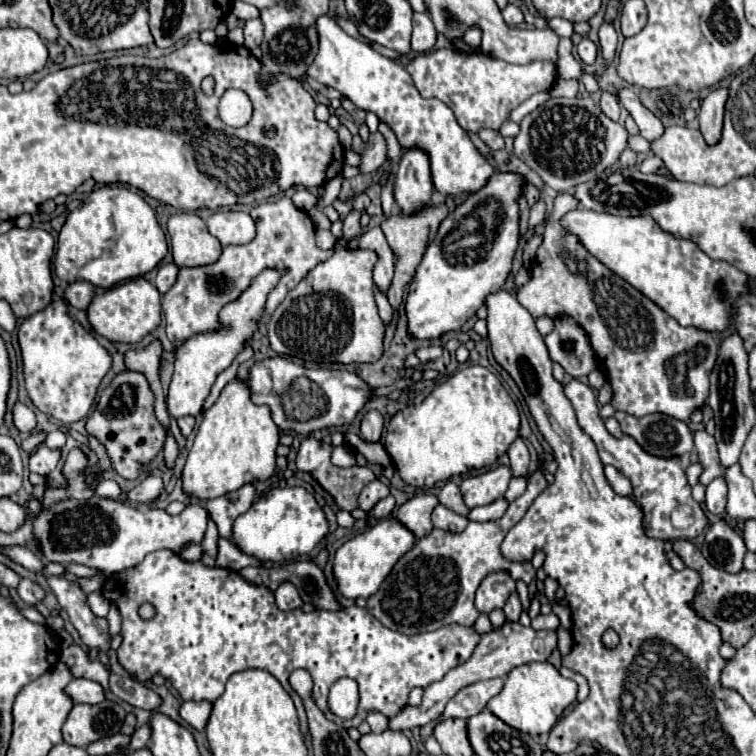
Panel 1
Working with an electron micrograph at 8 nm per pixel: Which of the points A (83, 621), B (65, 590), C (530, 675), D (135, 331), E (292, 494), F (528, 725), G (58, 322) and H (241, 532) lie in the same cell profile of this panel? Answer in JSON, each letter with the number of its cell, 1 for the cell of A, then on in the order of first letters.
{"A":1,"B":1,"C":2,"D":3,"E":4,"F":2,"G":5,"H":4}

